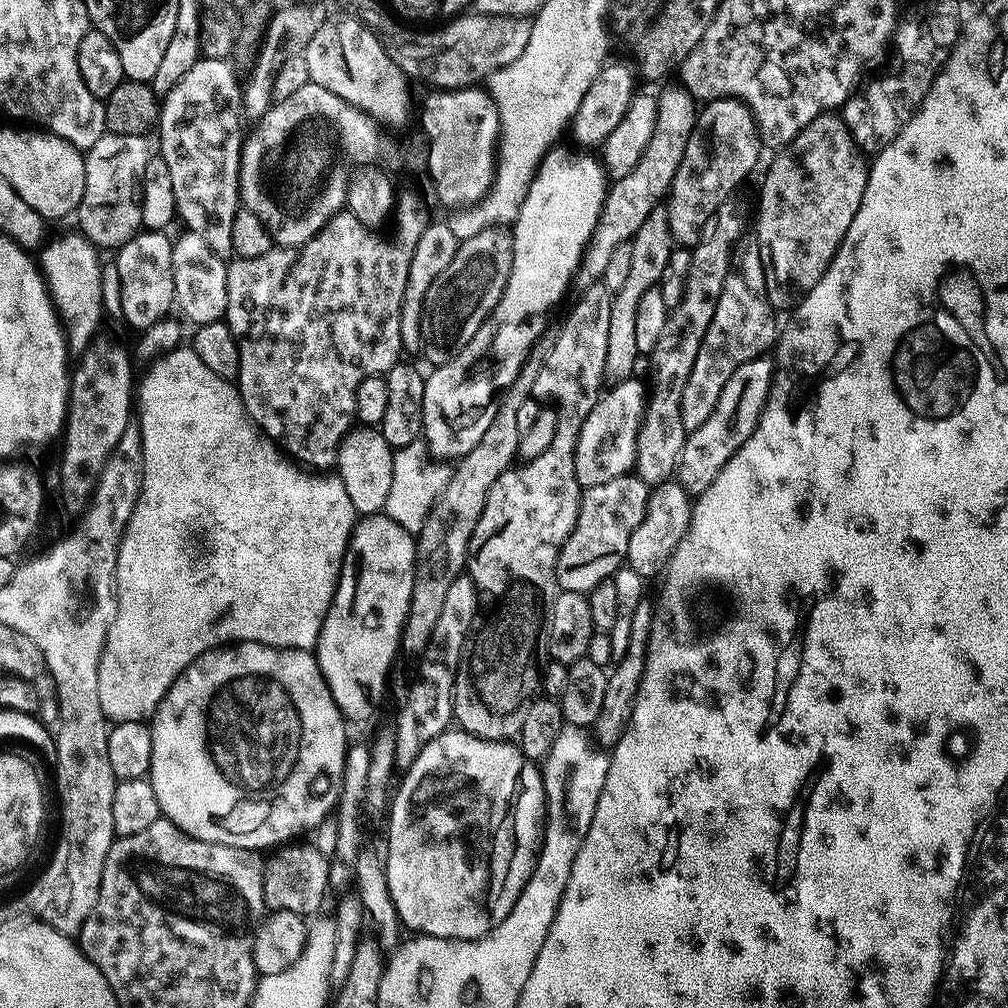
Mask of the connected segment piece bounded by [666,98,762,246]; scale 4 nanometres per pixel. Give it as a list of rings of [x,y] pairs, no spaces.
[[[710,100],[699,109],[678,174],[674,174],[672,188],[666,197],[666,226],[677,245],[695,246],[700,243],[720,203],[729,199],[735,193],[732,191],[755,170],[760,160],[760,148],[762,141],[756,131],[756,120],[741,100]]]

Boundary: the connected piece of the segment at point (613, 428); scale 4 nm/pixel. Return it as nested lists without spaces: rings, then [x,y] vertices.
[[[639,379],[622,380],[613,383],[596,401],[594,410],[582,422],[582,430],[578,434],[578,446],[574,454],[574,470],[581,489],[590,486],[602,486],[602,482],[610,482],[619,476],[627,476],[636,467],[636,439],[640,433],[640,422],[644,416],[646,403],[646,388],[638,382]]]

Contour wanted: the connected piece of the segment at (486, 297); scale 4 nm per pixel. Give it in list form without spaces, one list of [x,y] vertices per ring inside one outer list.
[[[484,226],[473,236],[463,237],[454,254],[454,262],[442,270],[430,290],[424,295],[424,313],[420,325],[424,331],[424,344],[428,348],[429,365],[439,366],[456,356],[478,334],[482,322],[498,306],[512,268],[512,232],[499,232],[499,227]]]

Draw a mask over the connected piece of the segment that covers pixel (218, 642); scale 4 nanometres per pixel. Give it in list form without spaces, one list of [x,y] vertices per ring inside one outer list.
[[[177,346],[172,351],[166,353],[161,360],[155,360],[143,373],[144,381],[138,384],[138,402],[140,398],[140,437],[144,443],[144,477],[140,487],[140,497],[134,506],[134,514],[130,514],[130,522],[124,531],[124,537],[118,550],[118,562],[116,563],[116,616],[112,620],[110,630],[104,639],[104,653],[100,655],[100,668],[98,669],[98,698],[102,702],[102,710],[109,721],[121,724],[122,722],[134,722],[135,720],[147,721],[156,711],[160,704],[160,699],[168,692],[168,687],[177,680],[187,668],[203,654],[211,652],[212,649],[221,647],[229,642],[239,642],[241,640],[253,640],[255,644],[268,644],[271,648],[302,648],[312,650],[316,647],[316,639],[320,637],[320,631],[324,625],[326,614],[332,605],[332,599],[336,593],[336,583],[340,581],[340,568],[344,564],[344,552],[348,548],[348,537],[352,535],[352,529],[358,519],[358,513],[352,508],[350,494],[346,494],[346,486],[342,486],[339,475],[319,476],[319,471],[303,472],[299,468],[295,459],[289,458],[269,437],[265,436],[261,429],[257,428],[244,408],[244,399],[240,397],[239,387],[231,379],[220,377],[210,370],[202,358],[195,353],[192,346]]]

